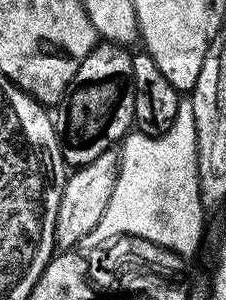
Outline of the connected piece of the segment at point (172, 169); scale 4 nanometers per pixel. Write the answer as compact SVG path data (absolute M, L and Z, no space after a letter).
M181 100L178 115L170 131L166 131L161 137L151 137L139 131L129 132L119 146L118 156L120 170L114 183L114 195L110 195L106 215L98 219L98 227L94 227L90 235L86 235L83 244L91 250L105 244L106 239L141 237L150 243L161 245L163 249L174 251L185 259L191 258L191 253L198 252L200 244L204 241L204 212L206 212L204 201L200 198L200 176L196 166L196 128L191 100Z

